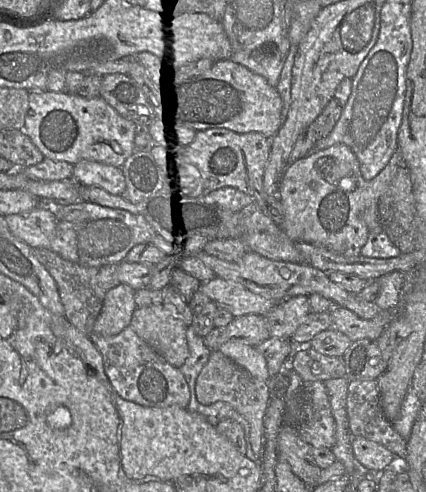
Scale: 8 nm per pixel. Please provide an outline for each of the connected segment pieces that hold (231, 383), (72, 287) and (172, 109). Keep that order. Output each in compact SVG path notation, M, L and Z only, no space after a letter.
M215 350L211 352L207 364L197 377L195 392L197 400L201 404L210 405L218 401L226 402L247 420L250 427L252 448L260 463L263 453L264 416L270 399L268 382L254 378L247 370L219 350Z
M33 248L33 252L55 280L65 309L65 317L79 331L89 336L93 332L94 323L101 312L107 291L120 283L117 277L118 264L85 267L62 258L50 249Z
M231 60L216 61L200 75L174 75L167 96L167 120L176 128L189 125L198 130L224 128L245 134L256 132L267 139L275 136L284 116L277 90L262 76Z

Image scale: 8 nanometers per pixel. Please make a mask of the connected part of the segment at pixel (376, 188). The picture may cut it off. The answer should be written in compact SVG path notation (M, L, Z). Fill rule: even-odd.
M336 144L318 152L310 152L304 158L290 163L279 181L276 195L284 208L284 219L279 227L294 243L312 243L344 256L360 256L369 235L362 213L370 205L379 203L401 165L403 161L398 149L386 167L375 178L367 181L362 177L359 162L348 146Z

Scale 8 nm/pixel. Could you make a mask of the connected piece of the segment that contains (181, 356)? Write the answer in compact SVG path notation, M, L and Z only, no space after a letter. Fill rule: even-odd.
M163 304L137 307L130 326L171 365L179 368L189 357L187 326Z

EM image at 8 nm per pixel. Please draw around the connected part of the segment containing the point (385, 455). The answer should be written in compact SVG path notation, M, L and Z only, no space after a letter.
M361 436L352 438L356 460L370 471L382 471L396 465L396 457L384 446Z

